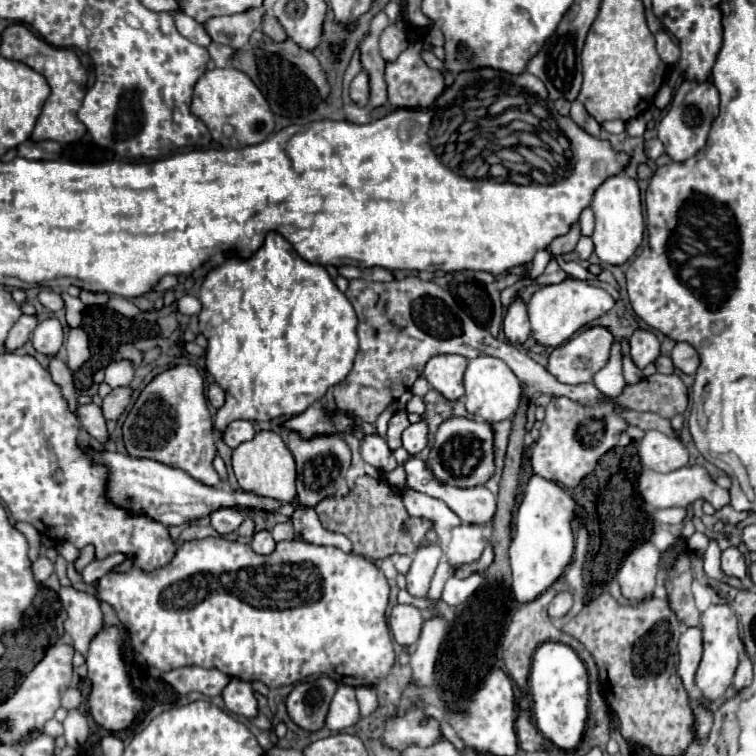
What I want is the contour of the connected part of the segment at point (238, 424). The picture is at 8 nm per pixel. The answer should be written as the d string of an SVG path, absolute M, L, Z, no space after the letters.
M238 419L238 421L232 421L232 423L226 427L226 431L224 431L224 435L222 435L222 441L224 441L230 449L234 449L234 447L238 447L240 443L250 441L252 437L254 437L254 427L252 427L252 423L250 423L250 421L244 421L244 419Z

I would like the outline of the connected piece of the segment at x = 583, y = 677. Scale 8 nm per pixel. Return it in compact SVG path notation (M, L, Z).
M550 641L548 647L538 647L532 659L528 693L532 701L532 719L538 731L560 749L572 751L578 747L588 715L588 671L580 657L564 643Z

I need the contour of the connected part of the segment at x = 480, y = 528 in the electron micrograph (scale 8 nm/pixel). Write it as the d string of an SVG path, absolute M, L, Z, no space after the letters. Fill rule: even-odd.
M458 525L452 529L452 539L446 557L454 567L478 561L484 553L486 543L488 543L486 525Z

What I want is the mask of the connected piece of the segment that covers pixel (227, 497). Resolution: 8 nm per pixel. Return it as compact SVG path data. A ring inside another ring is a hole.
M90 453L98 463L110 469L108 481L108 497L134 513L148 513L152 519L162 521L164 525L184 525L202 517L208 517L220 507L234 507L234 509L248 509L248 511L264 511L276 513L282 503L270 497L260 497L246 491L232 491L232 489L218 489L208 487L184 473L182 469L174 469L170 465L152 461L152 459L136 459L122 453Z

